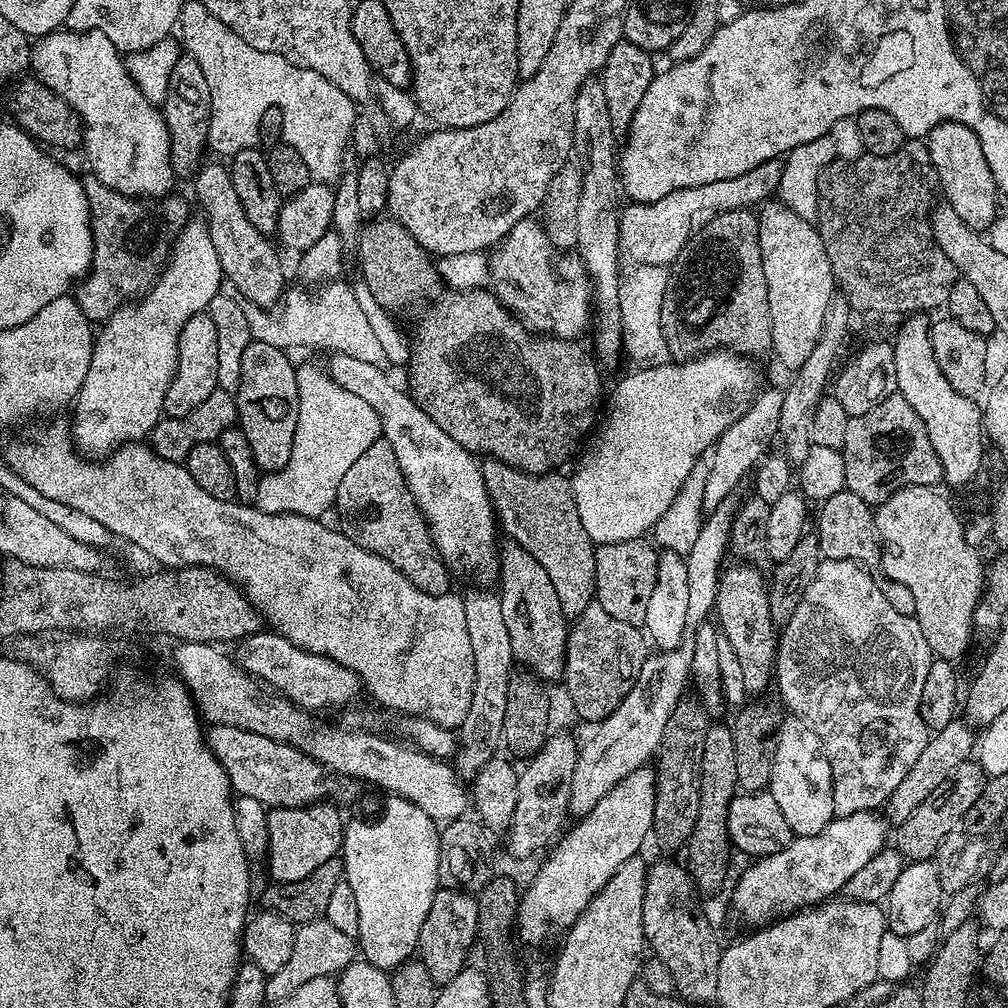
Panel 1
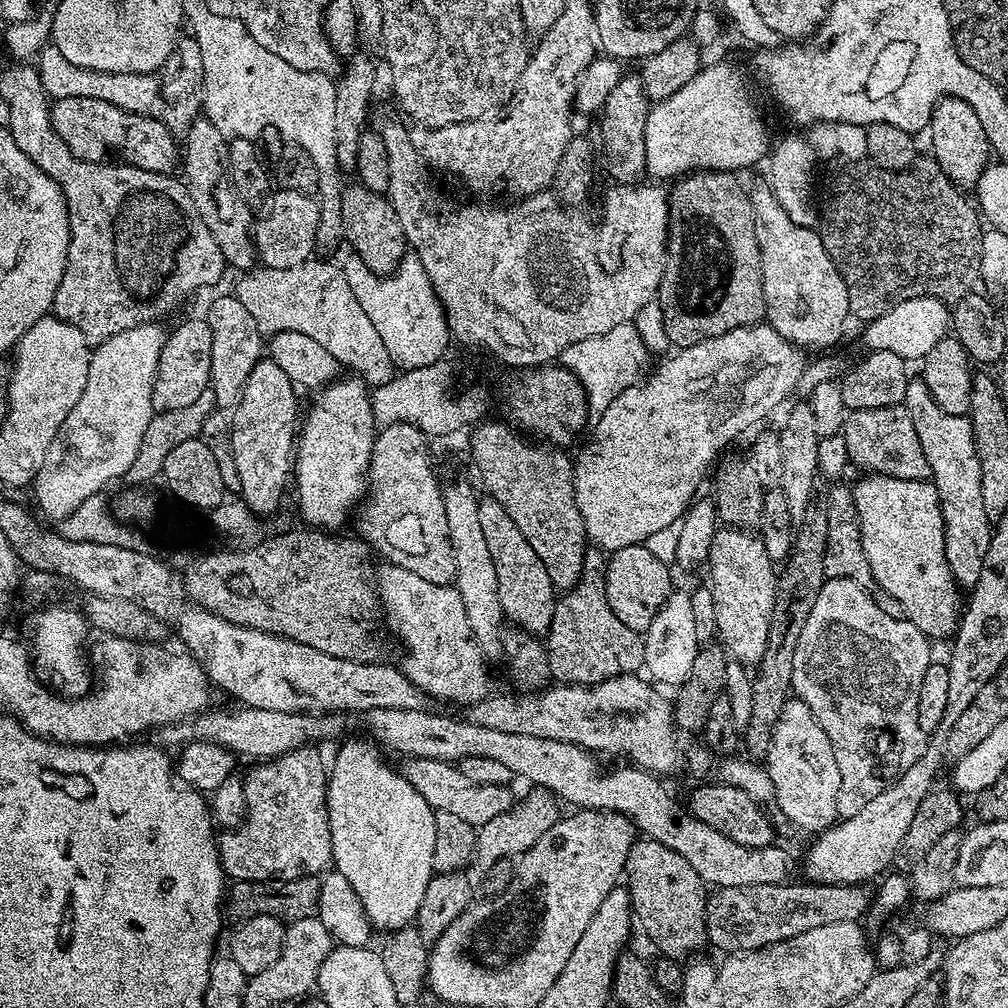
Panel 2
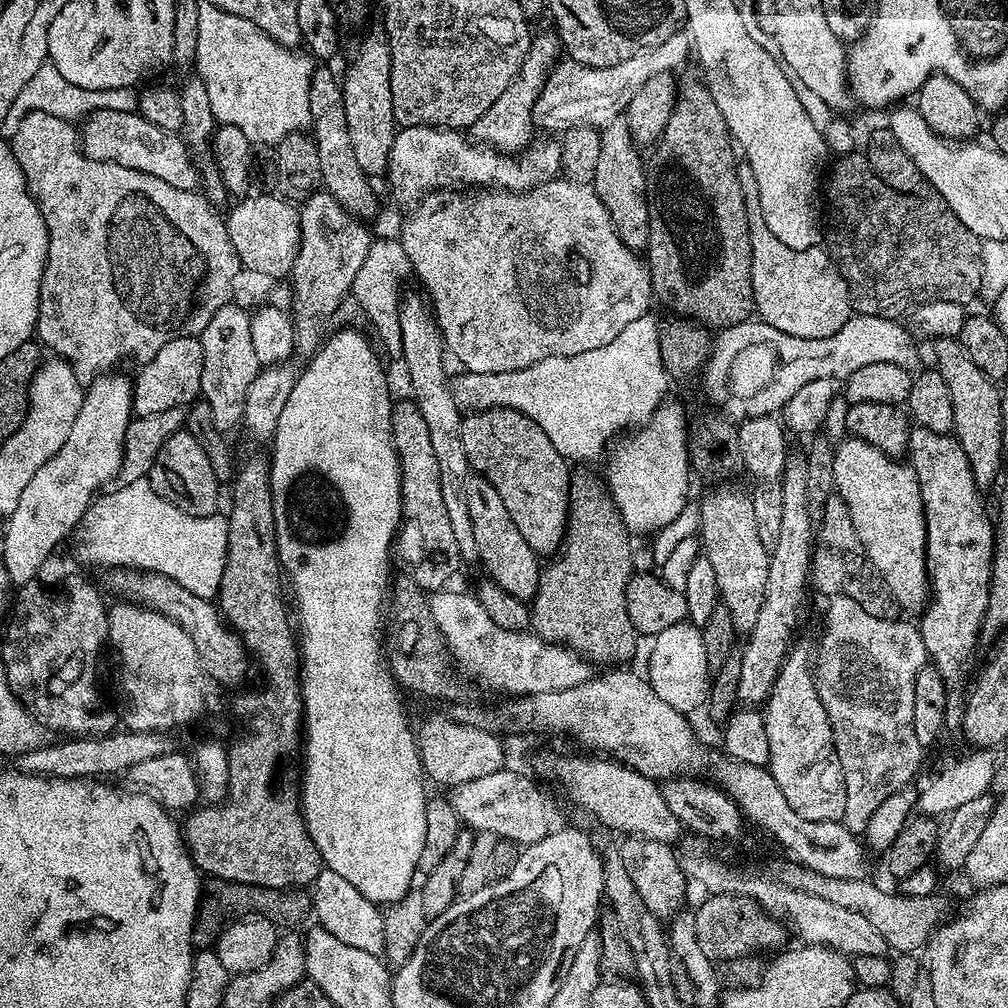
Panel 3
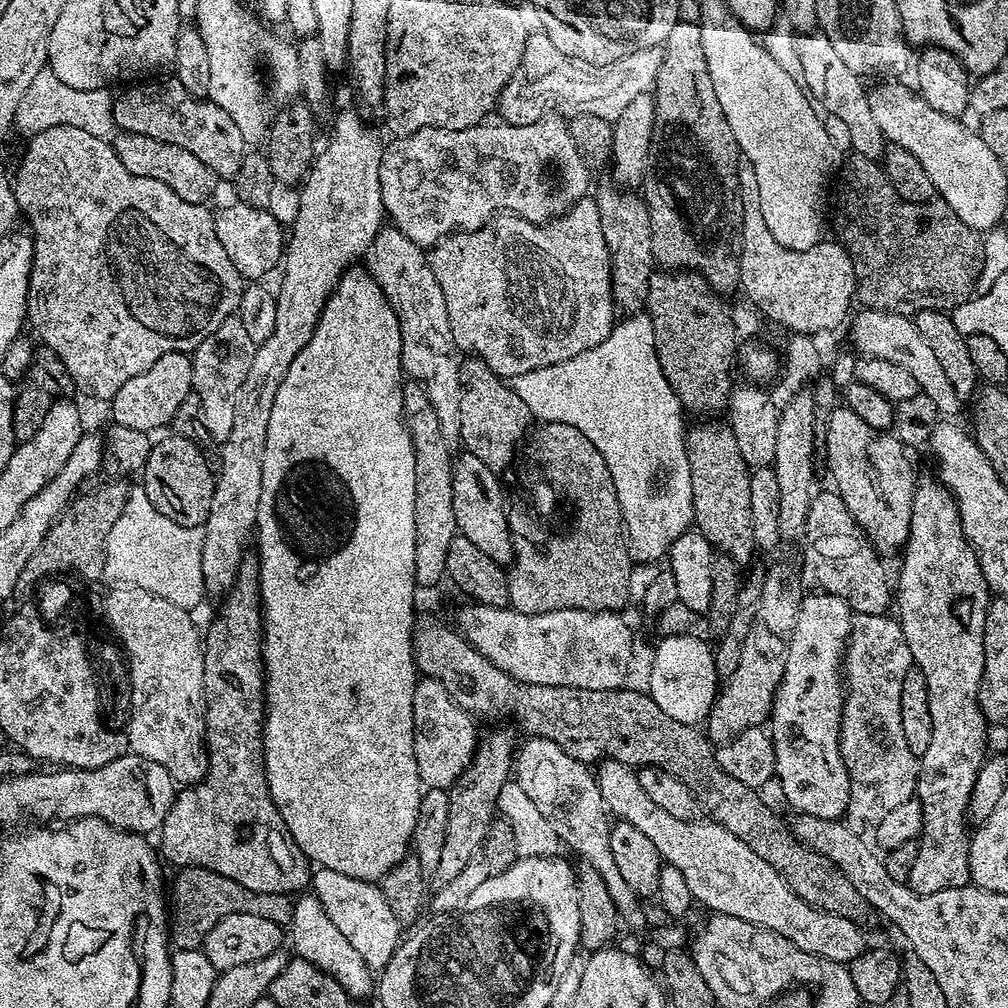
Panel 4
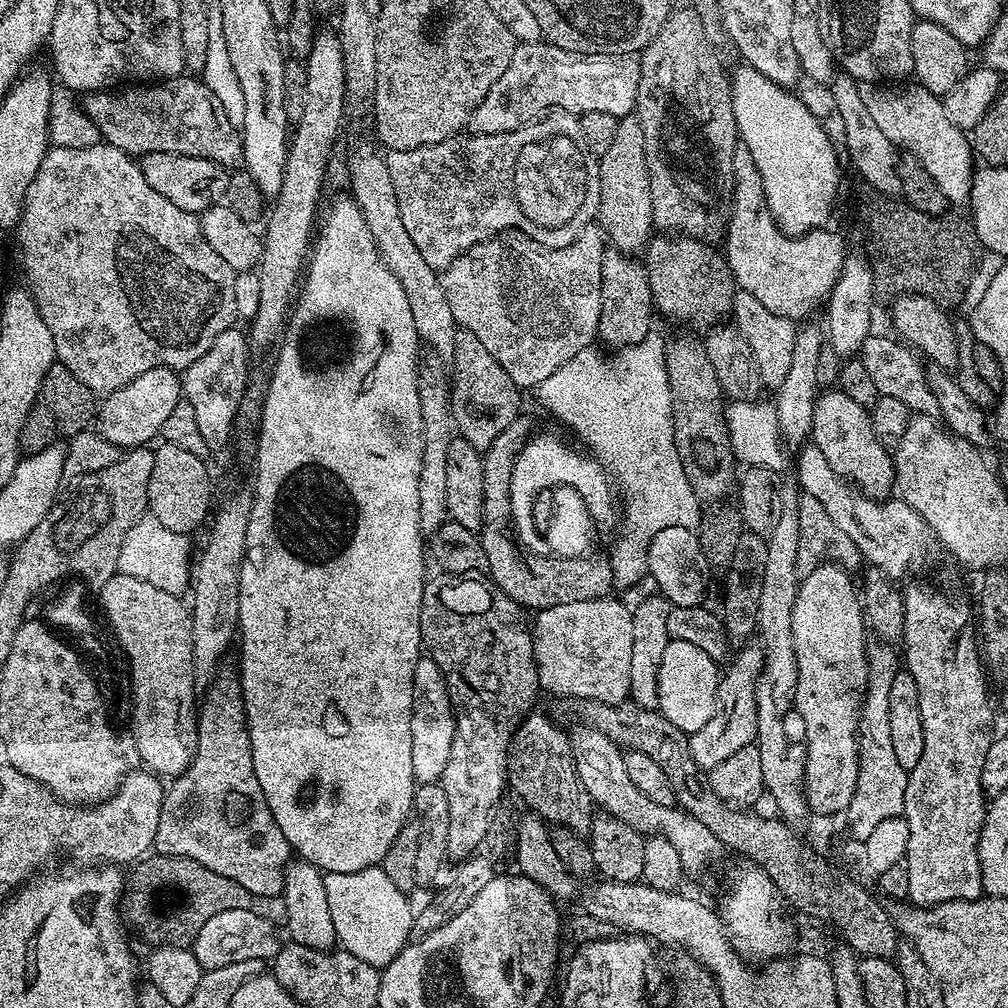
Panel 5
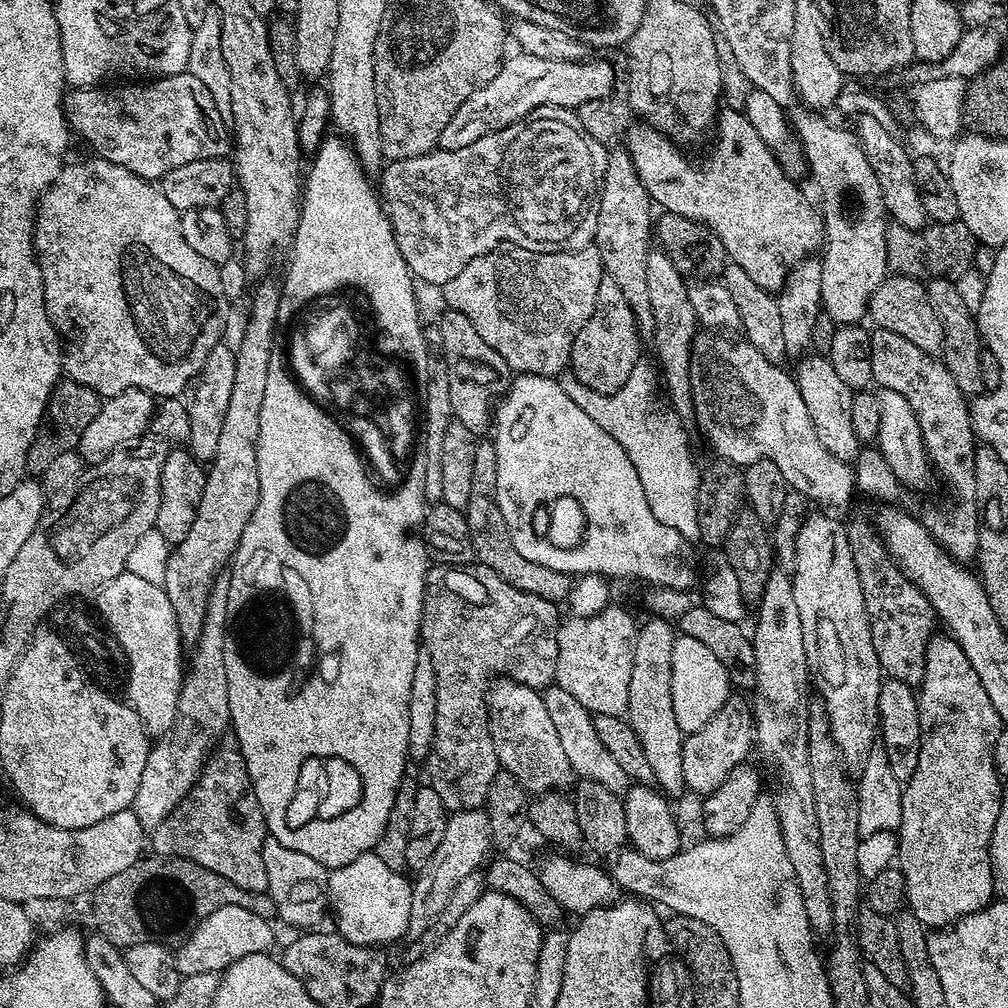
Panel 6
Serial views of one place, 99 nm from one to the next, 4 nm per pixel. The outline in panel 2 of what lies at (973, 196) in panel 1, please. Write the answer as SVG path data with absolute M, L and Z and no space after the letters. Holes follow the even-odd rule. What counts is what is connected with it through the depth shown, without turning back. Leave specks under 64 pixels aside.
M946 96L933 108L928 128L930 133L932 132L930 156L940 167L942 174L946 174L948 181L959 190L975 189L980 176L990 163L986 130L982 130L982 122L979 121L978 114L974 114L974 110L966 106L966 102L953 96Z

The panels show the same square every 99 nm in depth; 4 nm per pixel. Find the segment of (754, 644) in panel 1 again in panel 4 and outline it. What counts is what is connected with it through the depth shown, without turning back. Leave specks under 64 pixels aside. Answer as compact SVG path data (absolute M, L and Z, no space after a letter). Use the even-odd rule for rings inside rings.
M710 418L705 422L696 422L686 432L686 447L690 462L690 490L694 490L695 527L723 555L732 559L736 565L751 565L752 552L757 551L754 542L754 526L750 526L750 469L738 451L738 442L734 442L731 423L719 424L719 419Z

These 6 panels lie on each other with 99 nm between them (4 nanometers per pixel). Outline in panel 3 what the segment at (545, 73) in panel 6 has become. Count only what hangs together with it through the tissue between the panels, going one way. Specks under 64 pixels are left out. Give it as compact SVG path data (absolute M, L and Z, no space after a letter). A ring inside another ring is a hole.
M681 30L666 38L666 42L642 50L634 54L634 58L626 58L626 62L618 62L618 66L591 68L585 64L557 63L549 72L544 81L544 89L538 94L536 105L532 108L535 127L549 128L552 131L549 133L552 134L562 134L574 126L601 129L627 109L630 98L634 98L634 94L638 94L641 86L654 78L654 74L675 73L676 67L686 63L688 56L690 60L692 51L693 46L687 31Z

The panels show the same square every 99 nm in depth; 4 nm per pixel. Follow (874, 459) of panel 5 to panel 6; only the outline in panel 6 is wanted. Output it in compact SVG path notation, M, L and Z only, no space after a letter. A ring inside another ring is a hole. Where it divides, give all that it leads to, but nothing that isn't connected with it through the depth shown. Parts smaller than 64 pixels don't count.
M808 354L797 364L800 365L794 368L794 379L802 394L802 402L806 402L806 411L814 422L814 430L818 430L818 442L822 442L830 454L849 462L855 461L862 451L862 441L858 434L854 434L854 422L850 415L854 389L838 379L838 373L827 355Z

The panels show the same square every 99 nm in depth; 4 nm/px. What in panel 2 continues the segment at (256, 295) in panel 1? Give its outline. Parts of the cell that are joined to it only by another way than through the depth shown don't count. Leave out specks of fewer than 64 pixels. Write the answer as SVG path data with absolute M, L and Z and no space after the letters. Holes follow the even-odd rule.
M197 118L190 126L182 144L182 179L188 186L188 193L198 210L198 218L214 234L218 250L222 250L225 265L248 270L257 263L256 242L254 239L253 209L238 194L234 178L230 174L229 137L223 136L214 122L207 118Z

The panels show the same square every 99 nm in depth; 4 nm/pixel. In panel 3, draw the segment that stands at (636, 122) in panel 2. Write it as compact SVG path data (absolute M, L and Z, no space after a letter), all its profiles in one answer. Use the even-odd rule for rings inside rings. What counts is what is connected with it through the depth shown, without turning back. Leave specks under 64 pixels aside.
M617 118L609 122L609 124L605 124L600 129L600 141L602 142L602 150L598 154L598 166L594 170L594 178L591 183L592 189L598 194L602 206L606 206L606 210L614 222L614 230L618 234L618 238L622 238L624 245L633 250L647 249L648 173L646 171L645 157L640 157L641 149L637 145L636 139L632 137L632 131L627 119Z

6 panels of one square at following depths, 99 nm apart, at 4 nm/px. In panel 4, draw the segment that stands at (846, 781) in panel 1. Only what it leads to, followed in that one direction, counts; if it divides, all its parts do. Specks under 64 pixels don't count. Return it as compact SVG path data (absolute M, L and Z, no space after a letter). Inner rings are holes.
M891 615L861 616L852 621L852 638L846 653L844 682L844 713L840 723L840 749L850 778L850 802L846 813L849 828L861 834L874 830L901 802L916 795L916 777L920 775L918 758L910 754L910 746L902 730L902 681L914 666L906 634L902 634L899 619Z

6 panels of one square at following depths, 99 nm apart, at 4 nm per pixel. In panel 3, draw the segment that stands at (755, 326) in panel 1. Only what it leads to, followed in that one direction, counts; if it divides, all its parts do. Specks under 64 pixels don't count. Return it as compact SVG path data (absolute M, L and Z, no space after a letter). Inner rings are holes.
M703 79L679 81L676 89L674 110L670 114L670 122L666 122L664 132L651 149L652 160L647 161L648 173L648 247L646 249L646 263L648 273L652 279L652 291L657 301L661 300L668 308L673 308L675 315L680 318L695 320L709 330L729 328L749 319L753 315L756 303L754 302L754 286L752 285L752 247L750 246L750 226L746 214L746 202L742 202L742 186L738 186L737 153L734 151L733 141L726 122L722 118L722 110L714 102L708 85Z

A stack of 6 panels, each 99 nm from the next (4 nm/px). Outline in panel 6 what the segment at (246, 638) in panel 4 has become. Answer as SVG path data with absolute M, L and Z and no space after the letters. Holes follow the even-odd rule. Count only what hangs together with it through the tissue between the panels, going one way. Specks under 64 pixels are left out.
M232 742L223 744L204 761L204 768L186 798L169 816L162 818L159 826L151 829L150 848L157 856L177 856L198 862L198 866L206 866L206 870L214 870L214 874L230 878L234 886L247 892L267 892L266 862L262 860L262 846L268 836L268 825L264 823L262 806L258 806L258 798L254 794L254 786L250 782L250 774L239 747Z

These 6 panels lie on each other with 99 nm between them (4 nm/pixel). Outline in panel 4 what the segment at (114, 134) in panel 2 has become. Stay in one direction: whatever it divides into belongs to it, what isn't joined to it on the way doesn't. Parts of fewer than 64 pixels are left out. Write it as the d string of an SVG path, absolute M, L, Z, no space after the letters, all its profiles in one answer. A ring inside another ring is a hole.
M120 132L114 140L114 147L118 158L130 170L130 174L142 178L158 178L158 182L166 182L178 198L195 204L208 204L211 196L216 192L218 177L206 162L201 162L195 154L190 154L188 147L174 146L170 142L158 142L158 138L146 138L146 134Z

